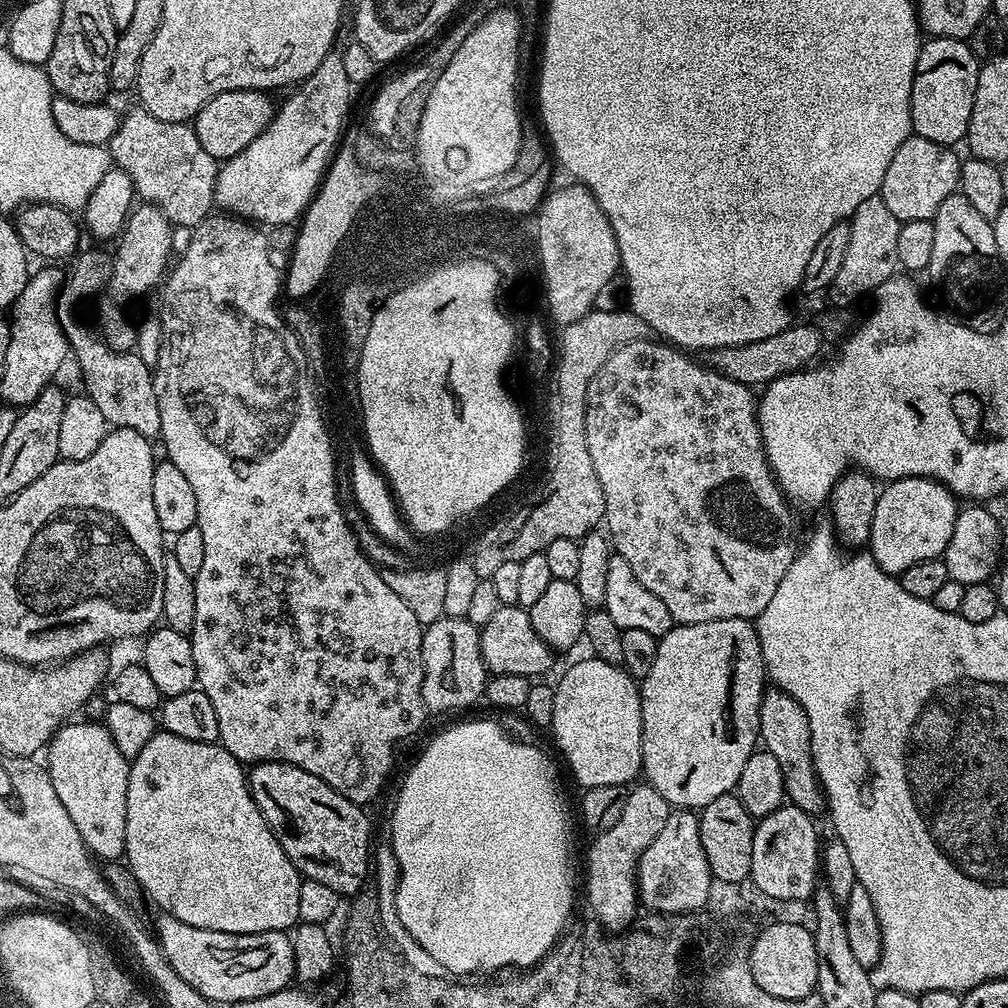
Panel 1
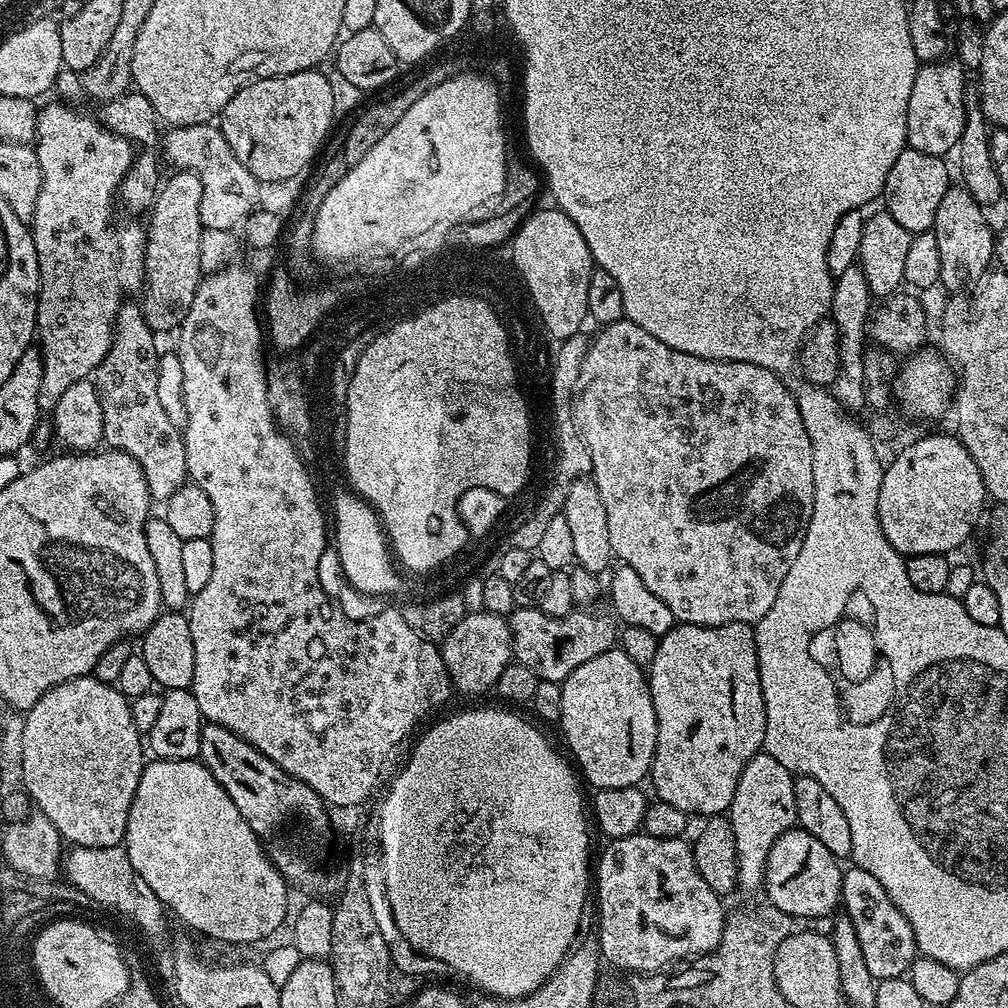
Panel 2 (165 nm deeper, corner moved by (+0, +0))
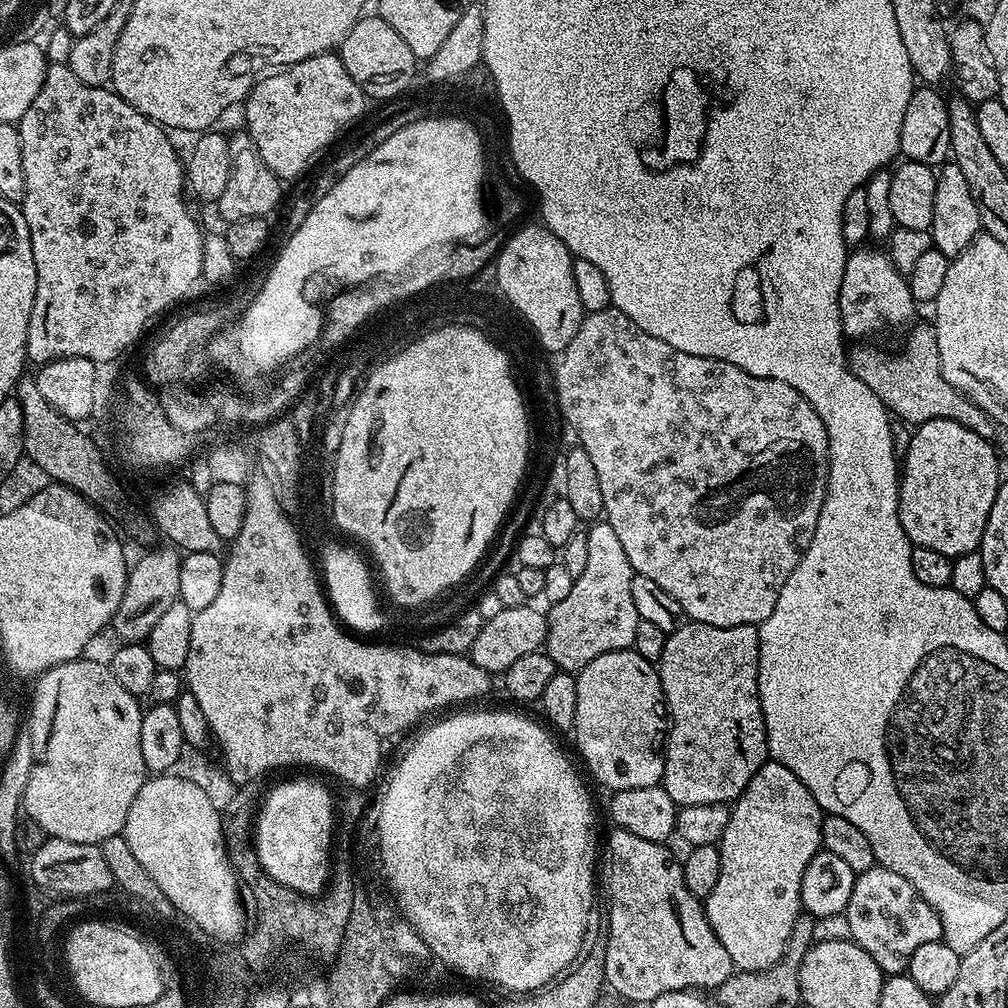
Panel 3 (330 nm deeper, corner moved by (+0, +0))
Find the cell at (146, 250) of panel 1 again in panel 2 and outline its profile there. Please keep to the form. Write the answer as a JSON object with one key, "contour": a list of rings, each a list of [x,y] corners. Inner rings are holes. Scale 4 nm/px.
{"contour":[[[183,170],[173,171],[173,176],[163,181],[159,186],[156,199],[147,213],[146,235],[144,238],[144,287],[142,289],[142,307],[146,323],[156,334],[179,329],[190,310],[190,302],[202,279],[199,264],[199,243],[205,228],[200,220],[200,202],[204,187],[198,174]]]}

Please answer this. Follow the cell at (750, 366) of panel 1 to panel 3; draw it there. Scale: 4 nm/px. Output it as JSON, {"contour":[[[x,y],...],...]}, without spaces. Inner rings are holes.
{"contour":[[[931,323],[919,324],[911,329],[913,332],[897,356],[879,352],[876,348],[864,348],[868,346],[856,346],[853,352],[851,349],[846,356],[850,371],[862,382],[866,382],[874,394],[878,394],[880,401],[897,421],[905,420],[911,426],[919,426],[931,420],[949,420],[966,426],[966,430],[974,430],[974,434],[983,440],[995,441],[998,425],[990,414],[980,409],[969,396],[963,396],[957,388],[950,386],[950,382],[946,382],[938,358],[935,327]]]}

